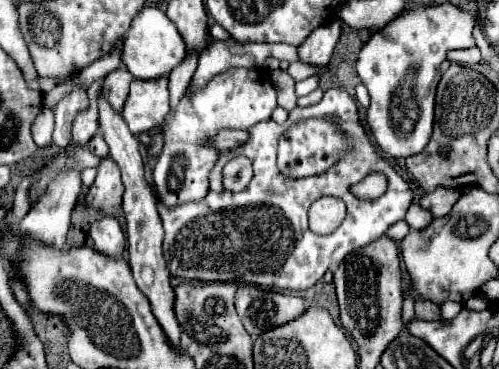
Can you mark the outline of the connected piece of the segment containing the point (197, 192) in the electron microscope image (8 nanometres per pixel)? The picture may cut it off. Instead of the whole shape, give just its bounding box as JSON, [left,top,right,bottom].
[154,68,276,206]

